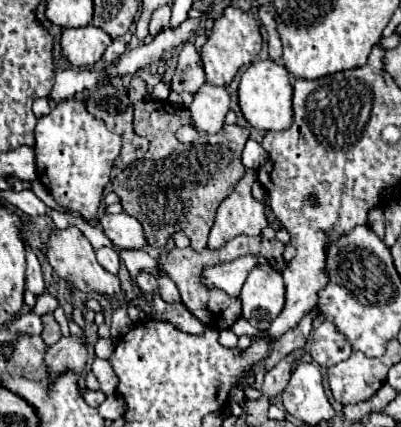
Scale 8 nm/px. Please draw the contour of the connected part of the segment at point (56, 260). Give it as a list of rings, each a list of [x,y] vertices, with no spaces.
[[[70,225],[68,229],[60,231],[56,229],[52,235],[50,235],[50,243],[48,243],[48,261],[50,265],[54,267],[54,271],[66,279],[72,287],[84,291],[84,293],[98,293],[98,295],[104,295],[104,297],[114,297],[118,291],[120,291],[120,279],[112,273],[108,273],[96,259],[96,253],[90,245],[90,241],[82,235],[82,231],[74,225]]]

